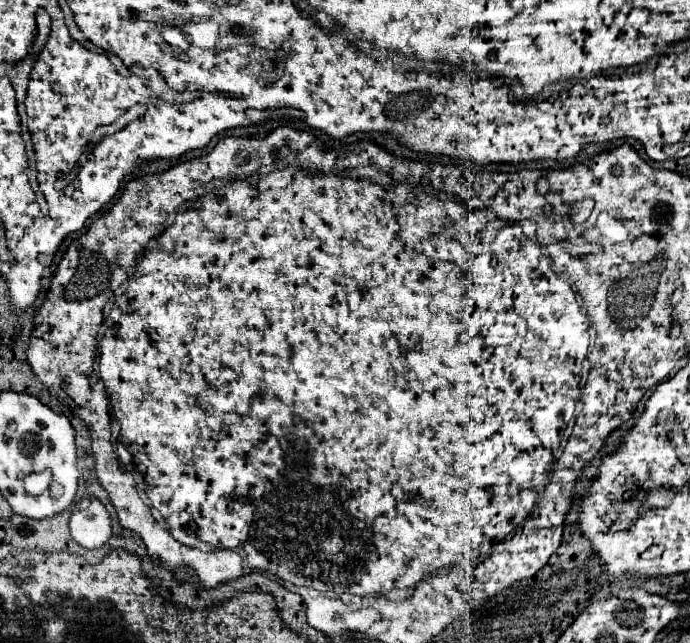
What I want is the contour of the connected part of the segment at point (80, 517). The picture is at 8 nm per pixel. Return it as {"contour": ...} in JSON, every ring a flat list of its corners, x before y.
{"contour":[[82,498,70,516,70,534,84,548,100,548,112,536,112,520,96,498]]}

